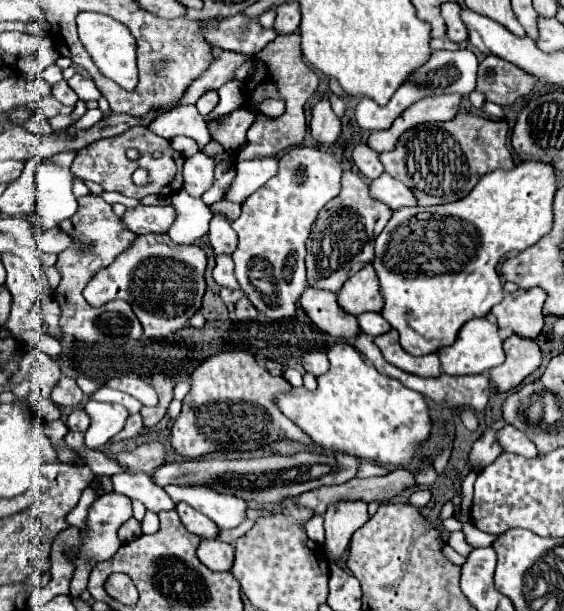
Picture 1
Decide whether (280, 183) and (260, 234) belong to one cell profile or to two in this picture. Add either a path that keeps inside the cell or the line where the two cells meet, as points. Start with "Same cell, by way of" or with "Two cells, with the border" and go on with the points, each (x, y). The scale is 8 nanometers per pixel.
Same cell, by way of (280, 220), (261, 230)

